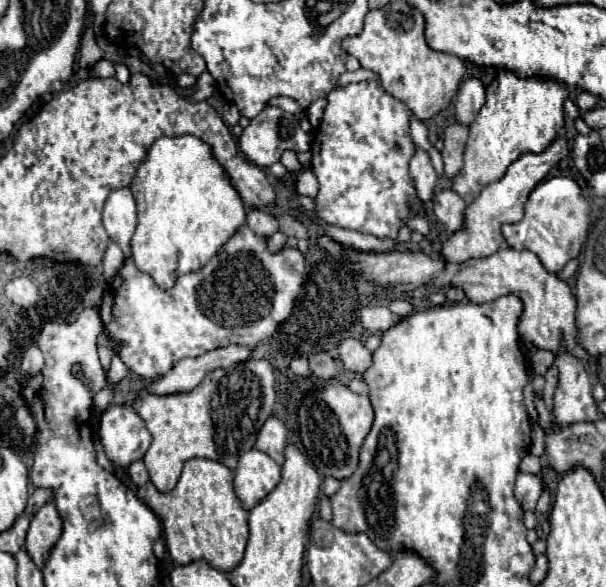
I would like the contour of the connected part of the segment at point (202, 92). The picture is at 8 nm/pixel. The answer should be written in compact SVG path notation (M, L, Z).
M204 71L200 77L198 77L198 81L196 81L196 89L194 89L194 93L192 93L192 101L206 101L210 95L212 95L212 91L214 91L214 77L208 73L208 71Z

